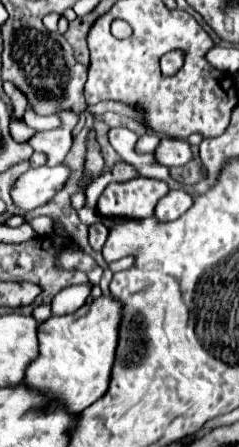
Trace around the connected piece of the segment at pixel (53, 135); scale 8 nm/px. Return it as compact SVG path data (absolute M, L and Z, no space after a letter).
M63 110L59 113L61 118L61 128L57 130L49 130L49 132L37 132L29 144L33 146L35 152L43 152L47 154L46 165L54 167L65 158L65 154L71 150L71 144L73 144L72 130L78 123L79 117L68 110Z

